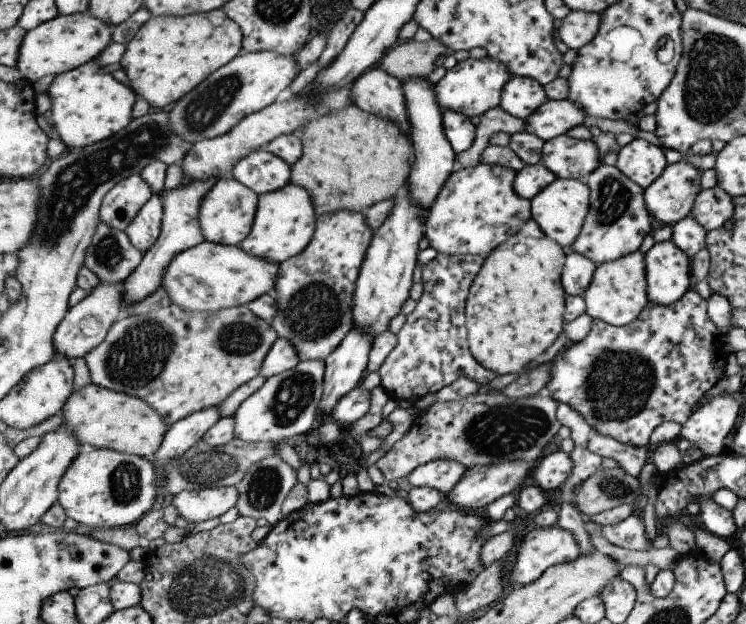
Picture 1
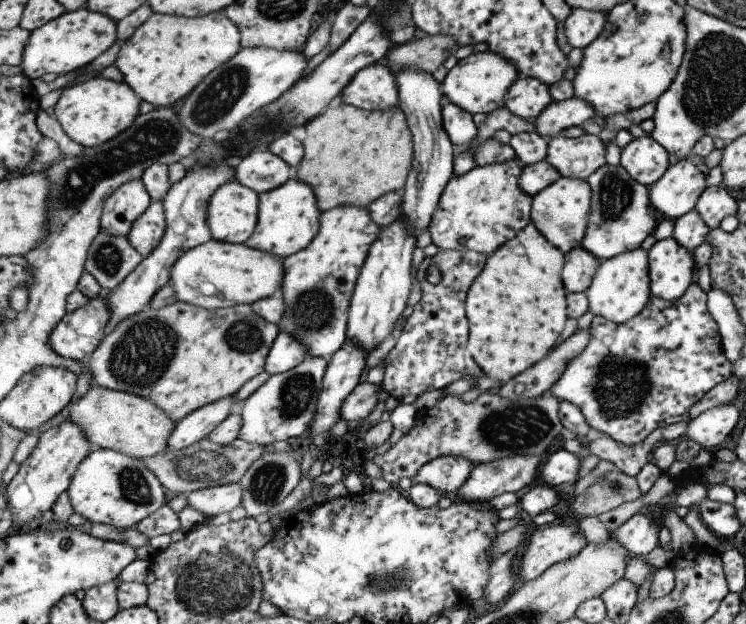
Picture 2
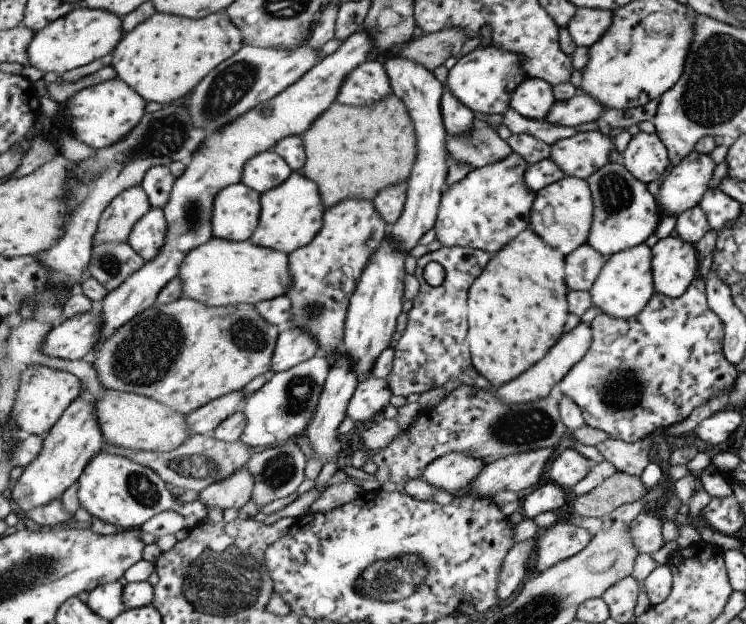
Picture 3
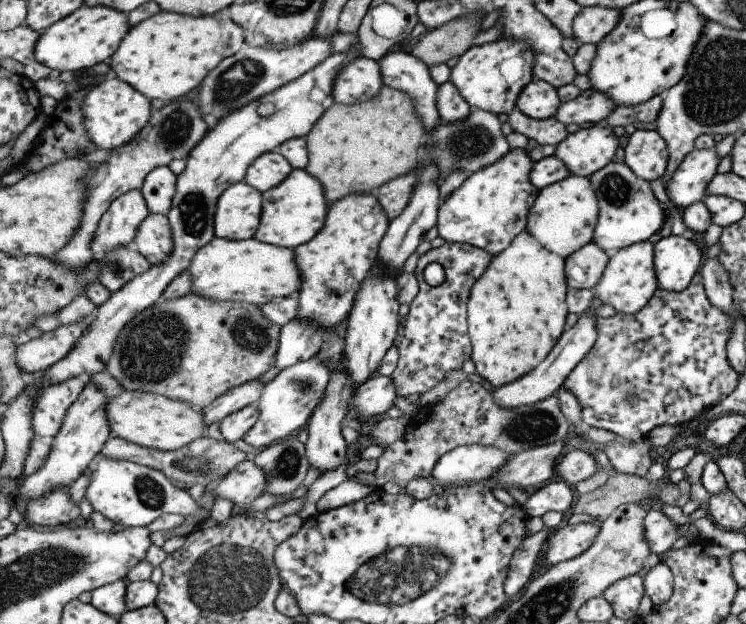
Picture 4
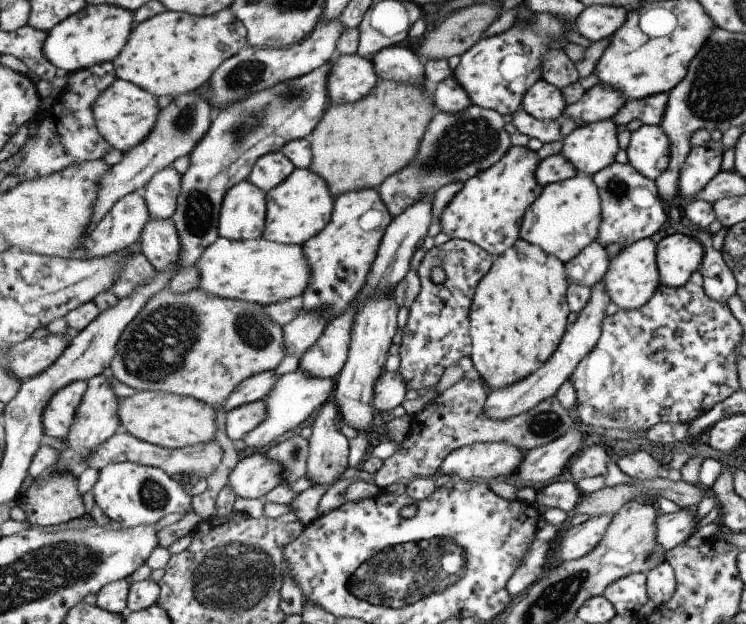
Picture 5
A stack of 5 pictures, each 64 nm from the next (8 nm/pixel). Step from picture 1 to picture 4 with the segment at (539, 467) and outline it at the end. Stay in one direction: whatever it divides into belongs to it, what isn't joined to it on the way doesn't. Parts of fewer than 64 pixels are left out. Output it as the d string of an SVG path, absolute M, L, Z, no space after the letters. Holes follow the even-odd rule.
M590 449L573 450L561 458L561 462L555 466L555 474L574 487L581 480L593 476L597 472L597 460L590 453Z

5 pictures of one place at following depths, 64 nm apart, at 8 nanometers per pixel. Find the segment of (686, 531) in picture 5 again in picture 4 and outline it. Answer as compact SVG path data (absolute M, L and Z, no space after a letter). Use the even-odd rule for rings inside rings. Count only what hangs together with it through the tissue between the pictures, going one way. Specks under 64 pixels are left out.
M648 510L648 520L645 521L645 538L649 540L654 556L668 551L673 542L679 538L677 530L680 524L671 521L663 512Z

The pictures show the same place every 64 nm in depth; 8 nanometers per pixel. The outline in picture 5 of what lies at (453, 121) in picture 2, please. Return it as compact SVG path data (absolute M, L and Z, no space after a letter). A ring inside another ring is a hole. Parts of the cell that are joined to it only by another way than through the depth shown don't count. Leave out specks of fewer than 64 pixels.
M455 74L446 78L434 91L437 108L436 111L447 112L447 114L457 114L467 110L471 104L471 96L467 94L465 88L459 84Z

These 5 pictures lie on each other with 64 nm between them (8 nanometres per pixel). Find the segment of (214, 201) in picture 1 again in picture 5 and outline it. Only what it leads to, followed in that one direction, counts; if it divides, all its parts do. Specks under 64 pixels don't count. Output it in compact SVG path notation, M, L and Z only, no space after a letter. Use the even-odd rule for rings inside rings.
M247 180L225 196L220 216L220 236L248 241L264 236L268 224L268 192Z

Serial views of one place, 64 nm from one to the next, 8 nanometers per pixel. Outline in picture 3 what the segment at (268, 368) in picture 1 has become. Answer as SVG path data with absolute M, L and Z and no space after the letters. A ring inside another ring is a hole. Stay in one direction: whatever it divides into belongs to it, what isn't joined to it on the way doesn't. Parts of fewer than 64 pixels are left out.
M290 323L280 331L277 348L273 354L272 370L276 373L291 370L294 366L313 358L321 350L313 334Z

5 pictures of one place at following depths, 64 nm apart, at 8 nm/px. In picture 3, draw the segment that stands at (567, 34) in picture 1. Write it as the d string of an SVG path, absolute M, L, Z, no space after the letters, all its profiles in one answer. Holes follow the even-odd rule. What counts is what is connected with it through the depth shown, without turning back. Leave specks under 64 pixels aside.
M578 7L577 14L573 16L573 20L568 26L576 46L590 48L599 42L611 28L613 17L614 11L612 10Z

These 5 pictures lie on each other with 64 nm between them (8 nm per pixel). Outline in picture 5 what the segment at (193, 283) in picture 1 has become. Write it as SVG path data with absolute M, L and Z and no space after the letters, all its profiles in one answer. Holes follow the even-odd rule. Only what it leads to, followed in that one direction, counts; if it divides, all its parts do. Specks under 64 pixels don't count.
M220 236L215 244L205 250L196 265L201 274L200 288L205 288L211 294L219 294L221 298L237 298L257 302L261 306L270 306L303 296L313 282L313 270L309 266L309 258L305 256L303 245L281 244L264 236L248 241L234 241Z

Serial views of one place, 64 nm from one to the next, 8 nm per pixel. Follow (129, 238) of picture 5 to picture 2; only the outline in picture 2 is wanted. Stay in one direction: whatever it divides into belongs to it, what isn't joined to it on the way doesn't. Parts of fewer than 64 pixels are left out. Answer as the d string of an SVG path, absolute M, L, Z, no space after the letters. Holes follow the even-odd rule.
M132 180L121 186L108 200L102 216L102 229L119 238L128 238L136 220L152 205L152 195L142 180Z

